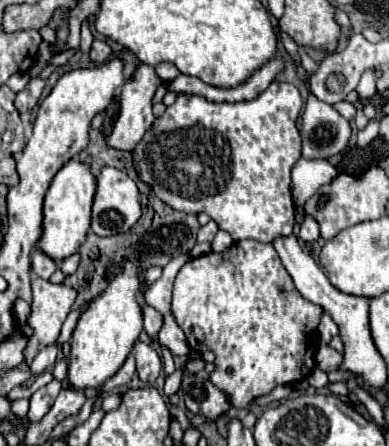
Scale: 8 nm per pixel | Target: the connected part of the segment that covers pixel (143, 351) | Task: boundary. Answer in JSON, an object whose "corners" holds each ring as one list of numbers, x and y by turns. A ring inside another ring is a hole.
{"corners":[[137,342,133,348,133,354,137,358,137,376,143,382,155,382,161,374,161,368,163,368,161,358,155,352,155,348,145,342]]}

